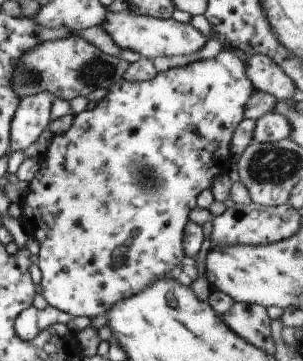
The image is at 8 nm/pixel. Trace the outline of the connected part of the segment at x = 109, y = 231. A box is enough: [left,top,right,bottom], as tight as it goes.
[18,50,256,316]

